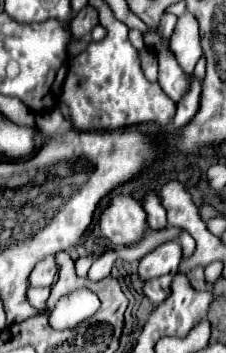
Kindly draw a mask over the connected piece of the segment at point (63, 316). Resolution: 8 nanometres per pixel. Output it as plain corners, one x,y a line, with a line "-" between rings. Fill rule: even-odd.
79,289
61,298
52,311
48,311
53,328
75,328
85,318
91,318
99,308
99,298
88,289

